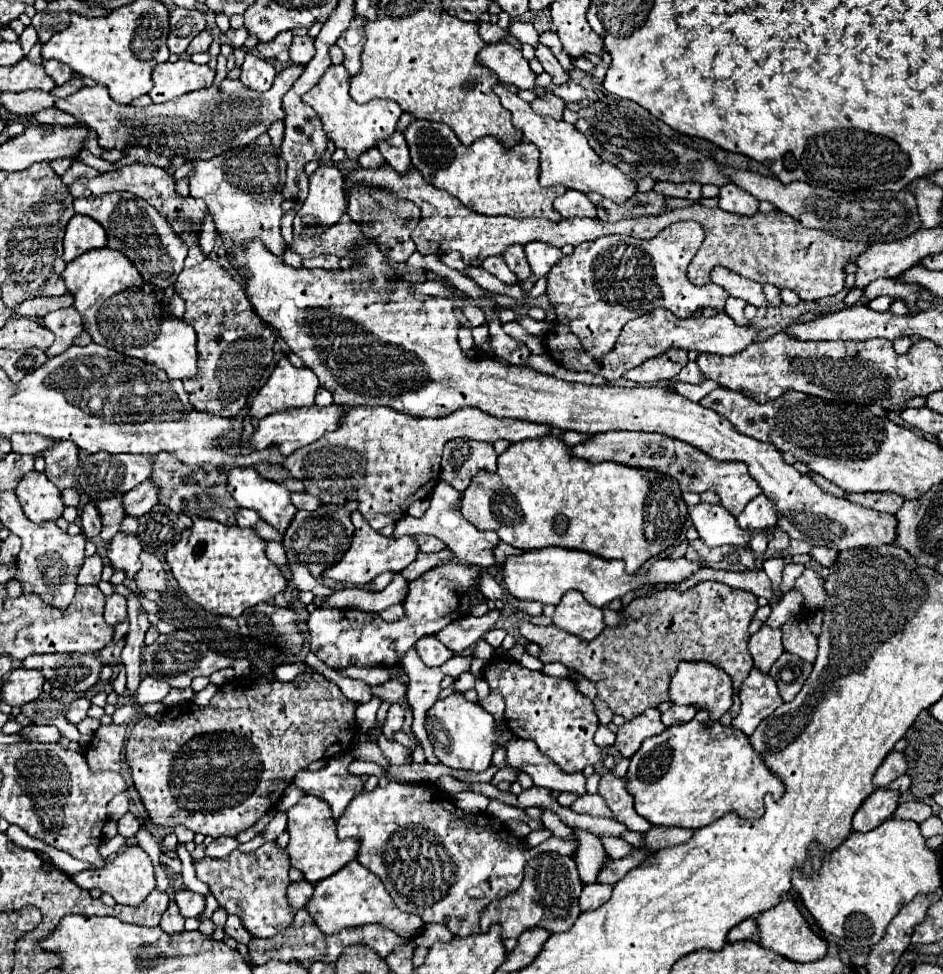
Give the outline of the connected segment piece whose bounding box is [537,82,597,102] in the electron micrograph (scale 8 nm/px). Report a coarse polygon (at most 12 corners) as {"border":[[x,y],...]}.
{"border":[[575,82],[565,86],[539,88],[537,94],[553,92],[565,102],[597,100],[595,92],[589,92]]}

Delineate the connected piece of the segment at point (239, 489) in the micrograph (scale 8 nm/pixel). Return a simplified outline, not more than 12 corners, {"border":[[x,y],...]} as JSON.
{"border":[[253,468],[227,472],[229,494],[281,536],[297,508]]}

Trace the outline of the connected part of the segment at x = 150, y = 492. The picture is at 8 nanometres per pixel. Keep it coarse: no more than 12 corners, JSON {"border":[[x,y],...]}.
{"border":[[145,480],[123,496],[127,516],[143,516],[157,502],[157,488]]}

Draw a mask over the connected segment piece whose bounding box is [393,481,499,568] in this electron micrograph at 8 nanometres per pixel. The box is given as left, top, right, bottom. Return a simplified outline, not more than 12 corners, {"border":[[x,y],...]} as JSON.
{"border":[[440,481],[421,518],[403,516],[395,538],[429,534],[459,562],[495,566],[499,538],[465,522],[459,492]]}

